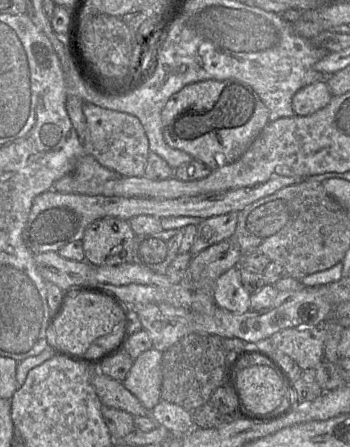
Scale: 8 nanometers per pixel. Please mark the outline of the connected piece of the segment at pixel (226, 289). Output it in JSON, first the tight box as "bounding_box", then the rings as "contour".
{"bounding_box":[213,267,251,314],"contour":[[[232,267],[215,282],[213,300],[220,308],[235,314],[250,310],[251,294],[242,286],[238,267]]]}

